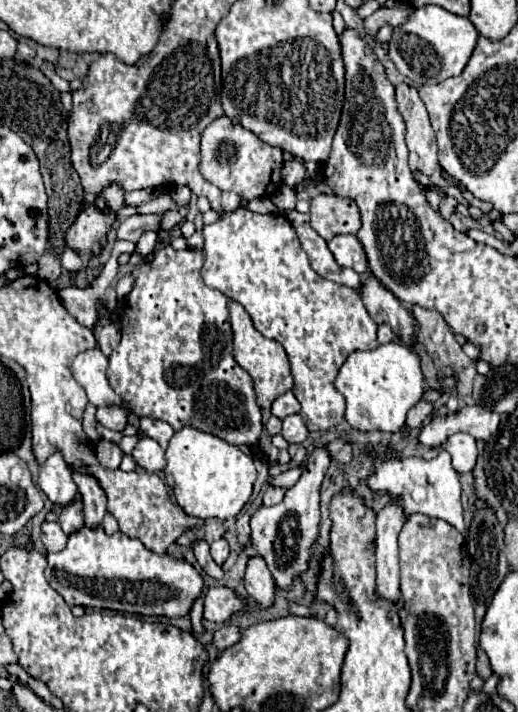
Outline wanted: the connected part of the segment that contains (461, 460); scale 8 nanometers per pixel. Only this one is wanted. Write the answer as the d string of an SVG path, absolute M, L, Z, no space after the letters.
M459 432L453 434L447 442L445 442L445 450L451 454L453 458L453 468L461 474L461 472L471 472L475 468L475 460L477 460L477 448L475 448L475 438Z

